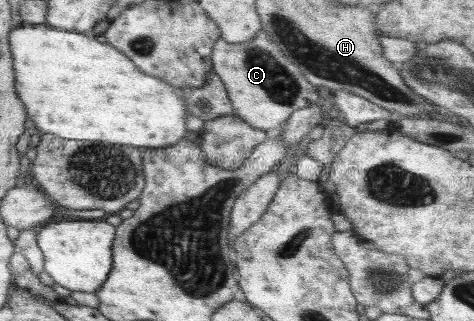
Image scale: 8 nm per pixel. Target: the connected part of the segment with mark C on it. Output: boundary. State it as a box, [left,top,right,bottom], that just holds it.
[211,31,324,131]

